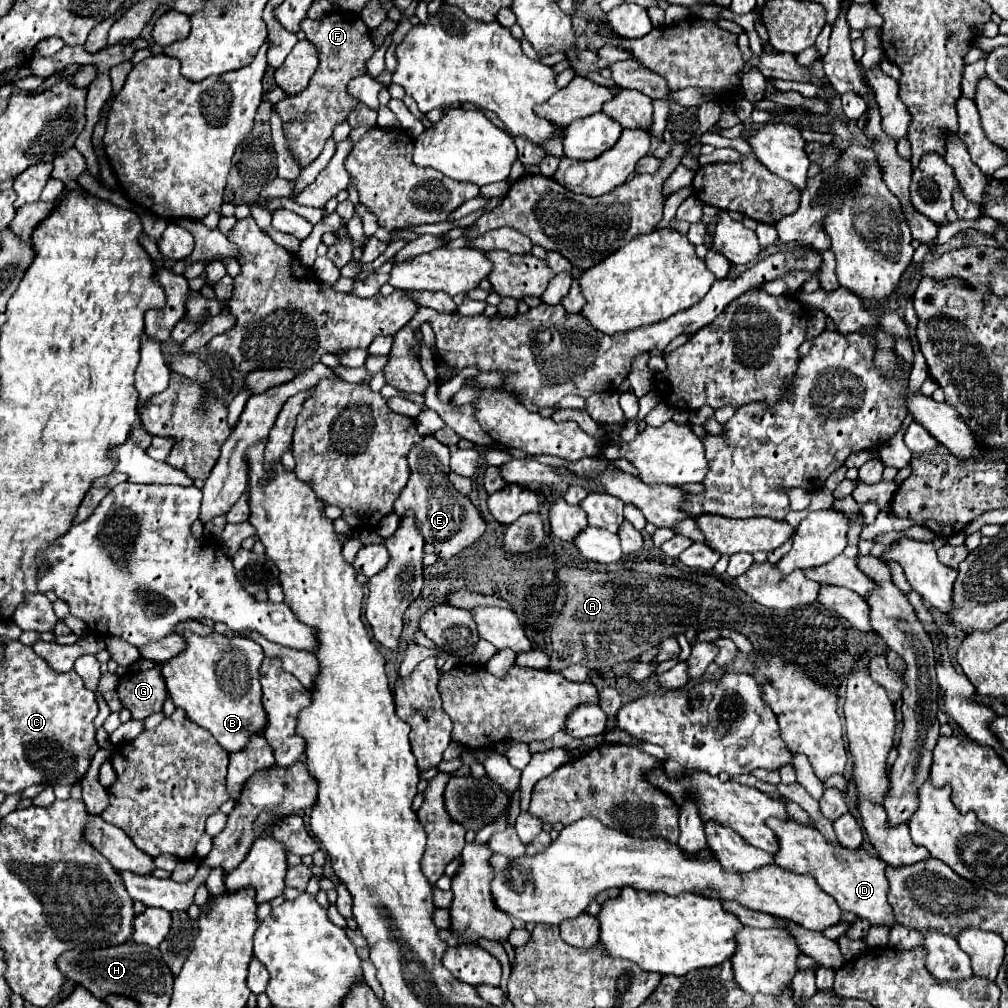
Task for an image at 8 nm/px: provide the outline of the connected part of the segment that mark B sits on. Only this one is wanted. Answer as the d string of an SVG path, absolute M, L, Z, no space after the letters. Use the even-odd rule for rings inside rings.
M185 633L183 637L187 639L187 651L163 663L163 677L175 707L183 707L187 719L207 729L227 753L233 755L243 751L247 743L255 735L261 735L267 725L267 713L261 703L261 683L259 683L259 665L265 657L261 645L257 645L253 639L247 637L225 637L219 633L207 637Z

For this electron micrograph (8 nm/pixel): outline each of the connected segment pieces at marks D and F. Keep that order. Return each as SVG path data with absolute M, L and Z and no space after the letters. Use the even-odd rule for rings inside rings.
M771 817L767 819L767 825L779 837L779 851L775 855L775 863L779 867L799 875L813 875L819 887L837 901L841 911L851 911L857 917L867 919L871 925L893 927L895 915L893 907L887 903L889 883L885 879L885 861L869 855L863 849L837 849L817 829L805 827L797 821L779 821Z
M333 11L319 21L303 19L301 29L305 37L319 49L319 69L311 77L307 89L295 95L287 95L275 105L275 109L283 119L283 129L291 151L295 153L295 157L301 159L303 165L309 165L315 157L319 157L325 143L331 139L335 125L347 121L349 113L357 105L361 105L359 99L353 99L347 93L347 85L353 77L367 73L367 61L375 53L375 45L371 41L369 27L357 13ZM305 113L309 113L305 121L299 121L299 117L303 117Z

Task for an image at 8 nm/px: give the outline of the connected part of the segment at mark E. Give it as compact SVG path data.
M423 437L411 451L411 479L395 501L395 513L405 515L407 509L413 509L417 531L423 535L425 543L435 547L435 555L441 559L453 559L467 547L471 547L483 533L485 521L479 515L477 507L469 501L469 497L457 493L447 475L449 475L449 449L441 445L435 437Z

